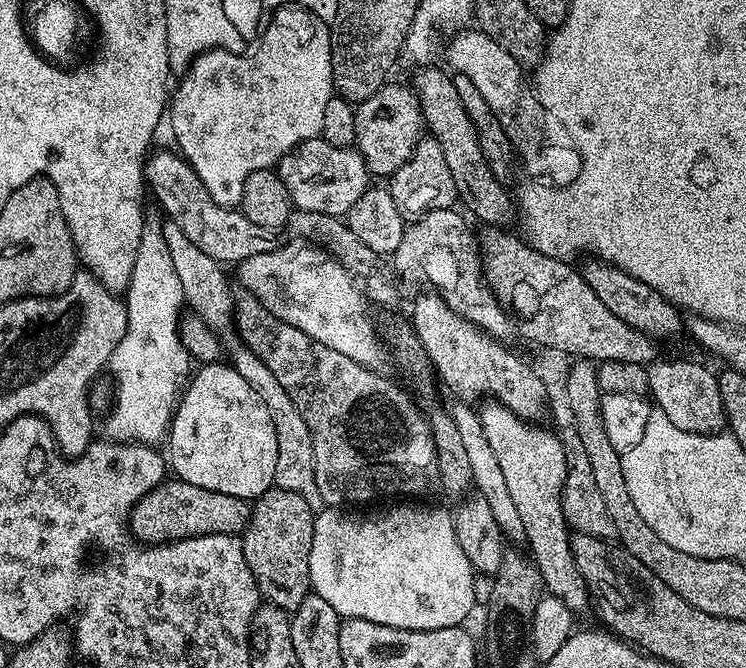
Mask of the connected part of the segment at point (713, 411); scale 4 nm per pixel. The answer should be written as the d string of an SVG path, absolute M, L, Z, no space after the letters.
M657 359L647 365L648 392L655 407L678 430L715 434L725 427L724 403L720 393L720 381L717 373L711 372L704 364L696 360L663 360Z

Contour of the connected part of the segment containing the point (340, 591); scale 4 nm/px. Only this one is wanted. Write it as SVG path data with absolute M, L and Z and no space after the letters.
M424 502L400 503L404 504L384 508L381 512L345 510L340 506L328 506L317 511L310 546L311 591L326 598L340 617L350 620L378 622L382 626L394 626L411 632L463 625L476 604L477 577L466 554L462 554L462 546L458 546L453 513L444 508L420 504Z

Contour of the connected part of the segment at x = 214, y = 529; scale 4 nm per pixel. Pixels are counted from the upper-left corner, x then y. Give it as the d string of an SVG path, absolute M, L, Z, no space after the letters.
M165 478L154 490L150 490L144 495L137 504L132 507L132 515L128 517L128 526L133 536L139 543L145 546L154 544L170 544L174 540L185 540L186 538L194 538L195 536L213 536L214 534L222 534L223 536L240 536L244 528L250 522L252 517L252 504L242 498L234 498L234 494L218 494L218 490L205 490L202 486L190 486L190 482L185 480L177 480L175 478Z

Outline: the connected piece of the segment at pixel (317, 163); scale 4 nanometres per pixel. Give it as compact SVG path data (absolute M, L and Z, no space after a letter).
M322 138L308 140L281 158L278 171L293 205L301 212L347 217L348 211L370 186L370 173L355 147L339 148Z

